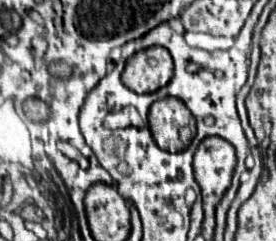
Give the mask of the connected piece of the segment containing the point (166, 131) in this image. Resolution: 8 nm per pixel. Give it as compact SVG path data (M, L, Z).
M167 97L151 105L149 129L159 149L169 153L179 153L185 149L185 145L179 139L179 125L187 125L191 127L191 131L195 131L195 119L191 111L183 105L183 101Z

